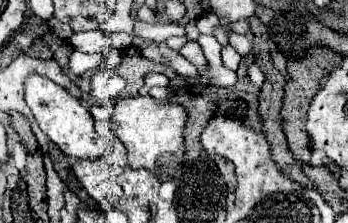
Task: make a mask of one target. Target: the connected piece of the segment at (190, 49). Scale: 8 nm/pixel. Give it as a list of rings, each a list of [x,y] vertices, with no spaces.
[[[186,42],[186,46],[184,46],[180,52],[182,52],[182,56],[184,56],[186,60],[190,60],[198,70],[206,70],[206,68],[208,68],[208,62],[206,62],[206,58],[204,58],[204,54],[202,54],[202,46],[200,46],[198,42]]]

